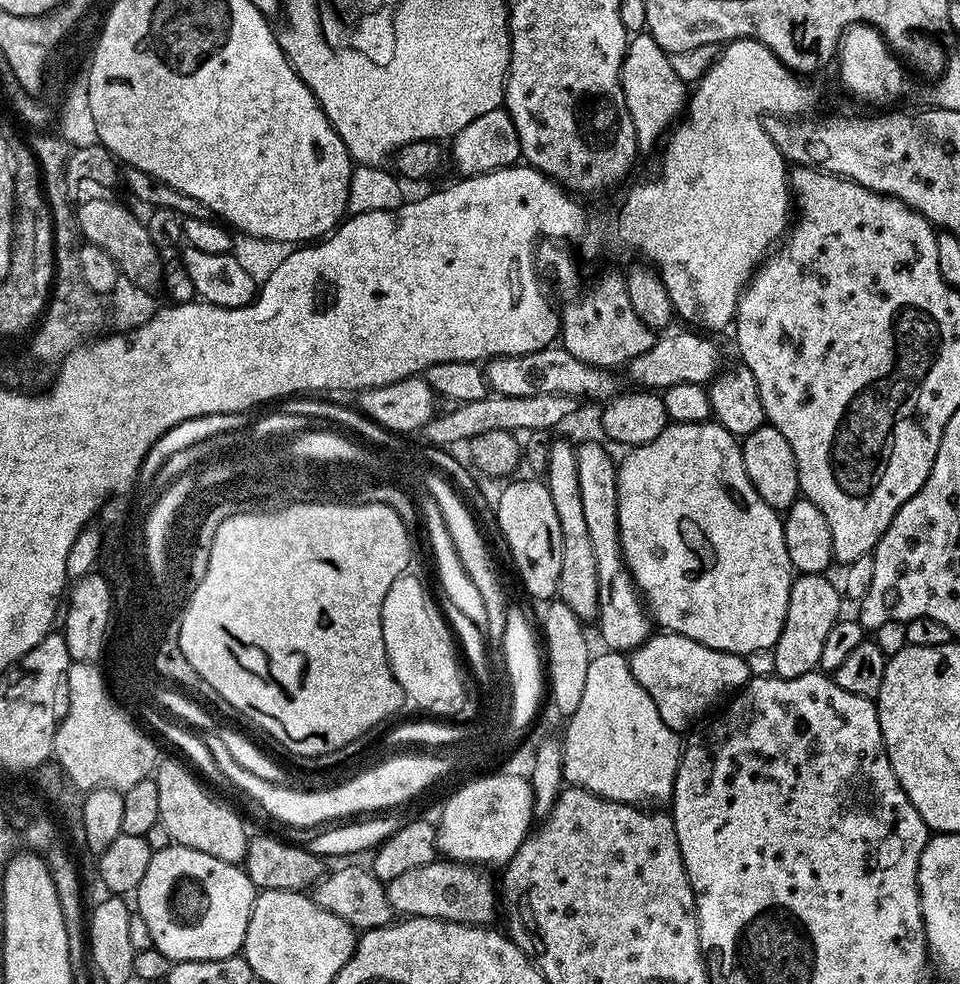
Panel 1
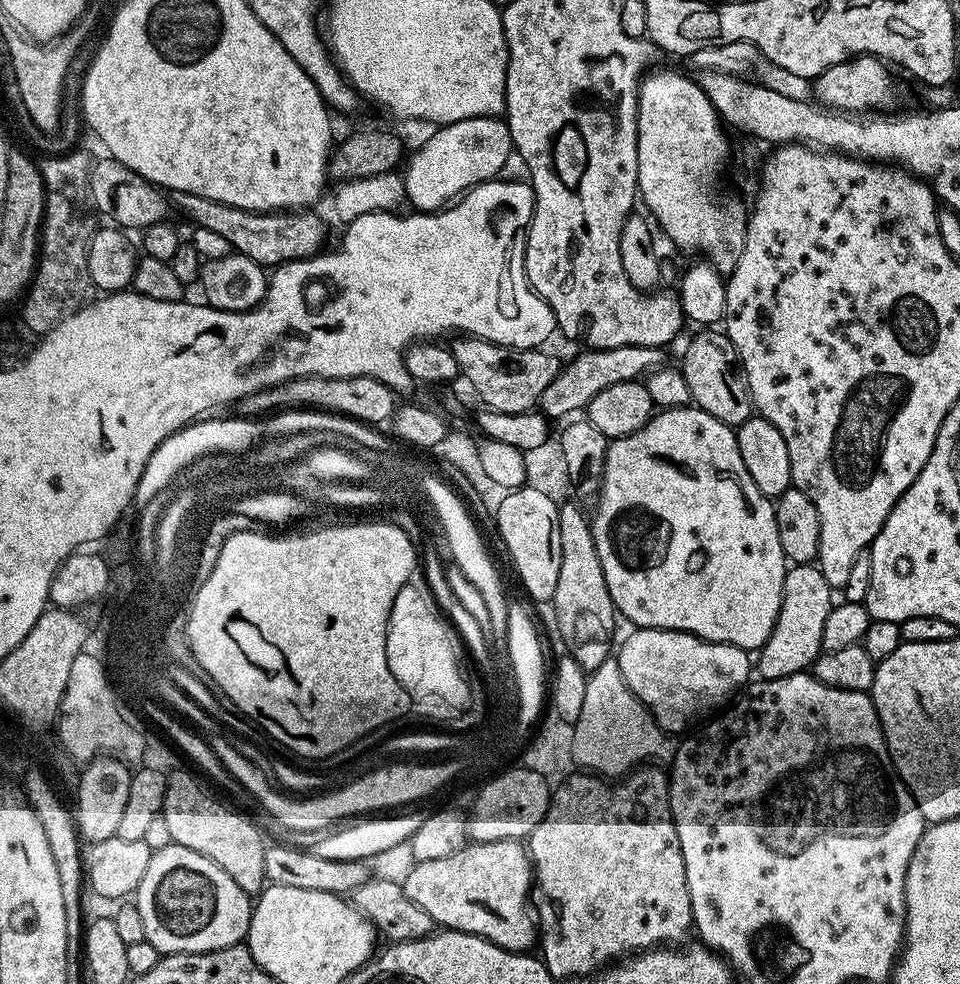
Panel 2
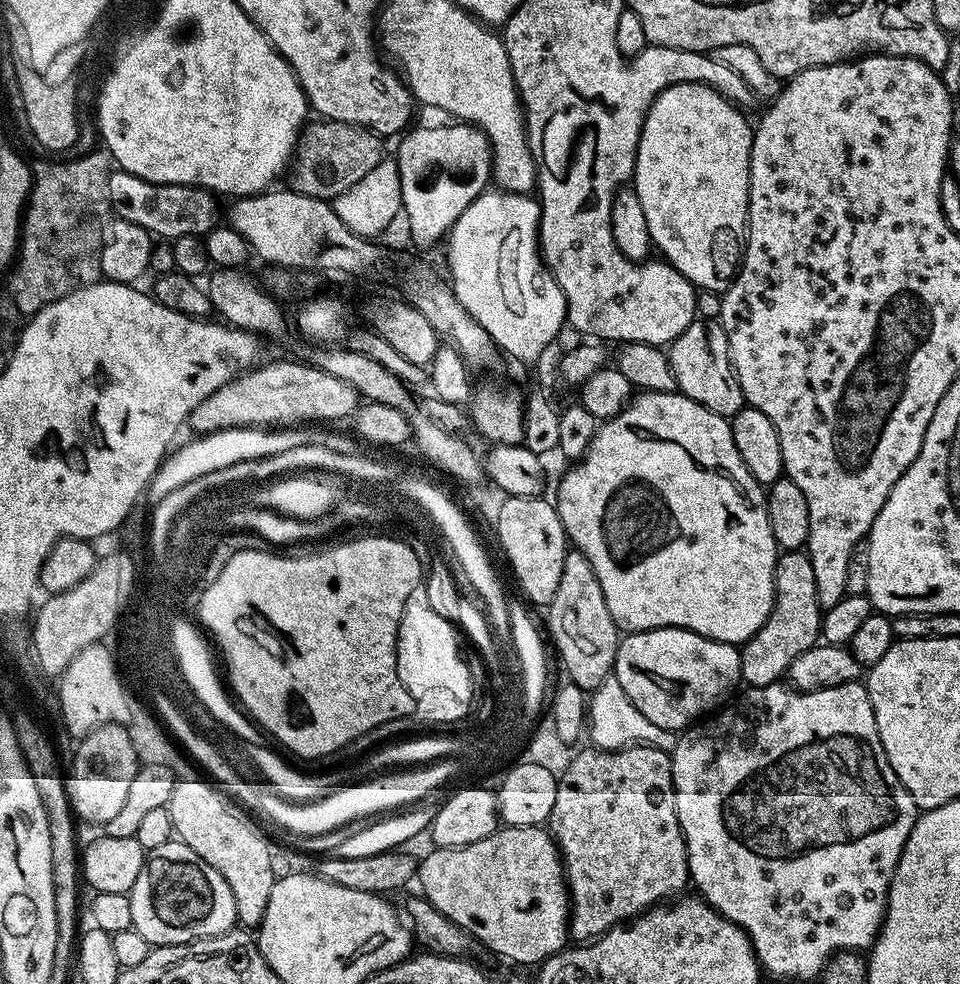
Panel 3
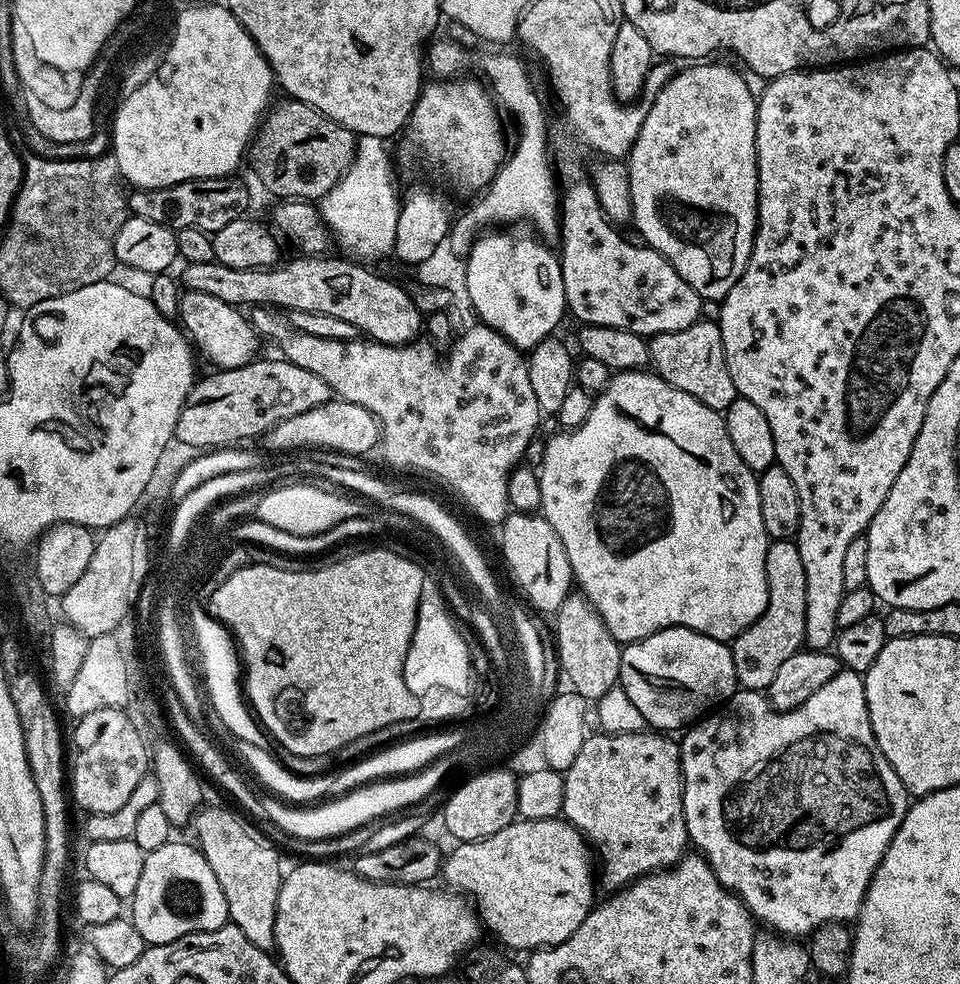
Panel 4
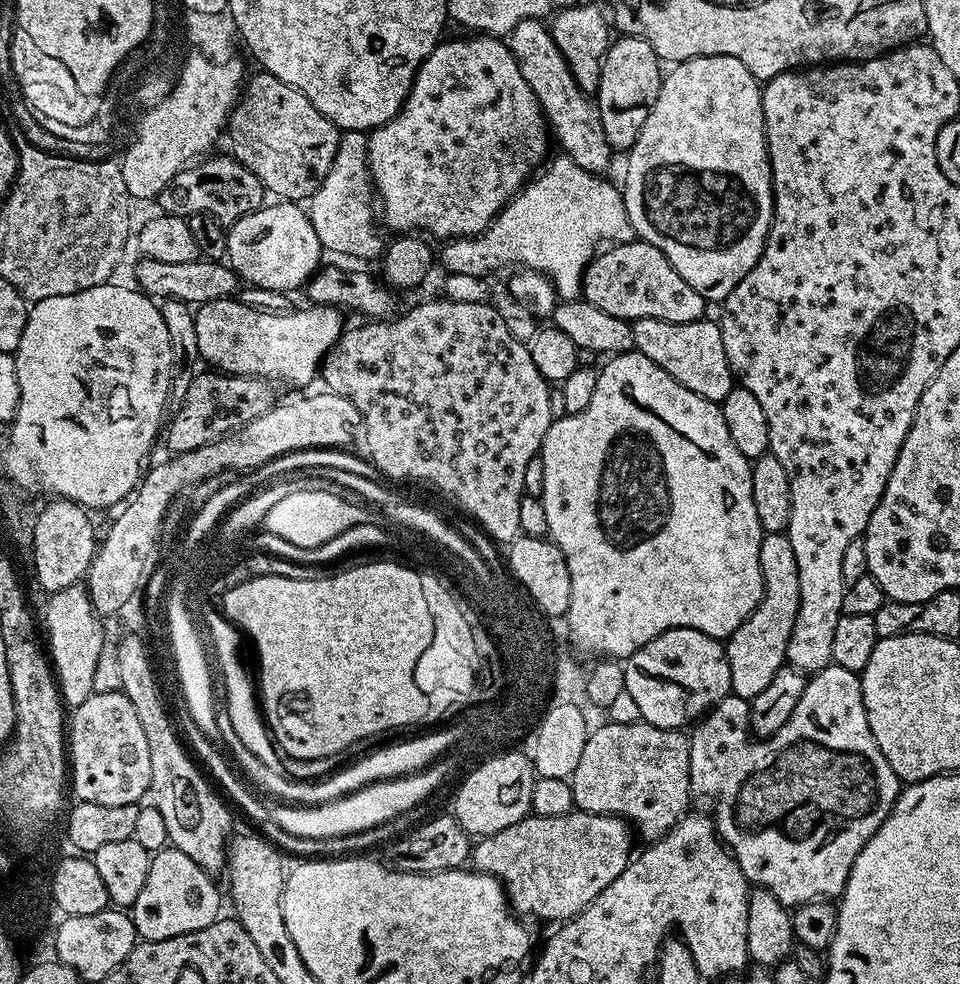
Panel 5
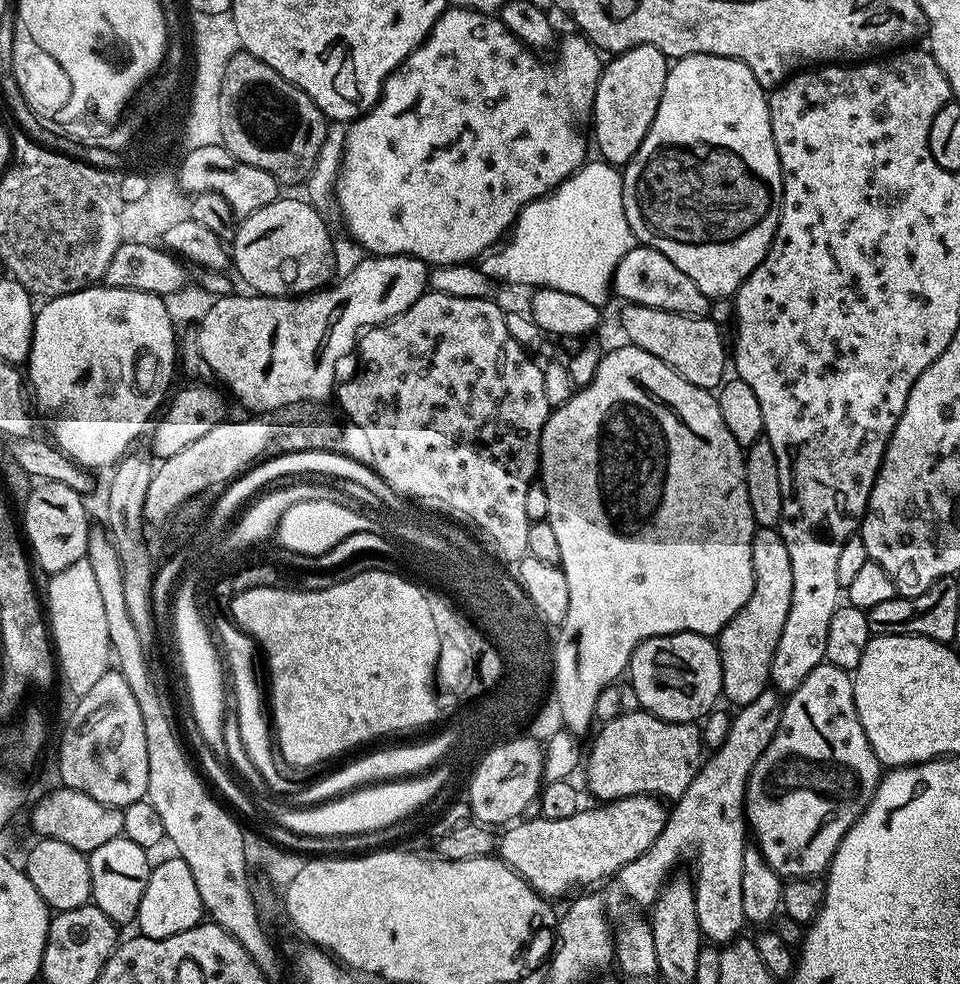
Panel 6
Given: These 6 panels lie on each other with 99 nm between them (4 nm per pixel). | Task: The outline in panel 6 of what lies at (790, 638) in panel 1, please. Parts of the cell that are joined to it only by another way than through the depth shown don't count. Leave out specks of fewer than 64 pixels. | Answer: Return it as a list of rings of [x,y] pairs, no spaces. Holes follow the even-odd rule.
[[[757,527],[752,536],[752,573],[754,574],[754,590],[750,598],[746,598],[746,606],[726,622],[718,637],[720,661],[722,662],[722,696],[732,706],[749,704],[762,694],[770,684],[770,666],[774,662],[774,650],[778,646],[778,638],[782,638],[782,630],[786,627],[786,618],[790,618],[790,602],[794,598],[794,570],[790,567],[790,553],[786,551],[786,542],[782,538],[779,527]]]

